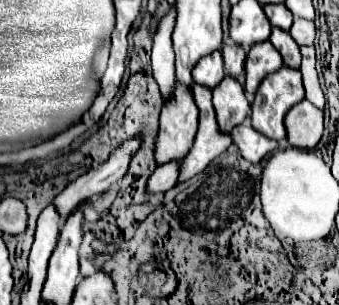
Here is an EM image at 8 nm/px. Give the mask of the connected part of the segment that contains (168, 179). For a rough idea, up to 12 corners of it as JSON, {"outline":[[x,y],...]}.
{"outline":[[179,164],[157,166],[147,180],[145,192],[167,192],[177,182]]}

